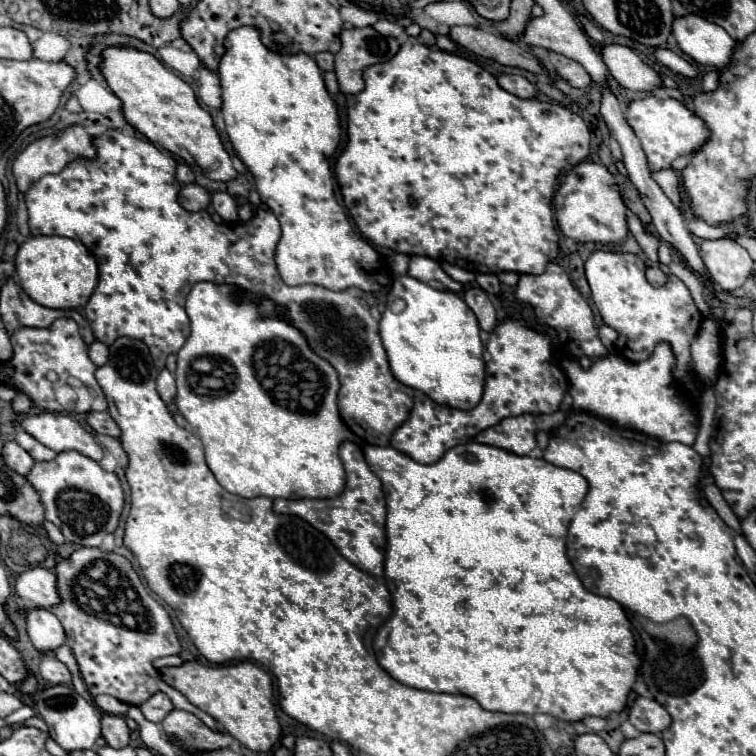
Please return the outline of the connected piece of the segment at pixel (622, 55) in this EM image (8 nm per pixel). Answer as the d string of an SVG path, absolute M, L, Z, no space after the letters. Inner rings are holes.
M608 44L602 48L602 58L616 82L628 90L654 92L664 86L660 72L626 46Z

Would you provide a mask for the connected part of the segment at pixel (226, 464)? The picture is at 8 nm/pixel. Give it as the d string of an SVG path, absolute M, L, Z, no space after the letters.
M198 282L192 286L192 292L188 294L186 300L186 314L190 318L190 336L186 344L178 352L178 368L176 368L176 406L180 414L188 420L192 426L194 434L202 440L204 444L204 454L206 454L206 464L216 476L218 484L226 488L228 492L242 496L242 498L258 498L258 496L268 496L268 498L334 498L344 490L346 476L344 476L344 466L338 456L338 446L344 440L354 440L354 434L346 428L338 414L338 390L340 390L340 380L338 372L332 368L330 362L320 358L318 354L312 352L308 346L306 336L292 326L286 318L280 306L264 296L256 296L250 292L240 292L238 286L232 284L214 284L214 282Z

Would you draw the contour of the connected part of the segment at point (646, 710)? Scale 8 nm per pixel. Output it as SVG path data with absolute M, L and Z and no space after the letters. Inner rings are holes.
M636 698L628 710L630 724L640 732L660 734L670 726L670 714L652 698Z

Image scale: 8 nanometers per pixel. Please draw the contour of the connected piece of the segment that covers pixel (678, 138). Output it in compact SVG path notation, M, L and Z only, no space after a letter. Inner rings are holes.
M652 94L642 100L634 100L628 106L626 120L634 128L638 140L642 142L642 150L652 170L670 168L670 164L678 156L688 156L692 152L698 152L710 138L706 122L698 118L688 106L684 106L680 100L674 98L658 98Z

